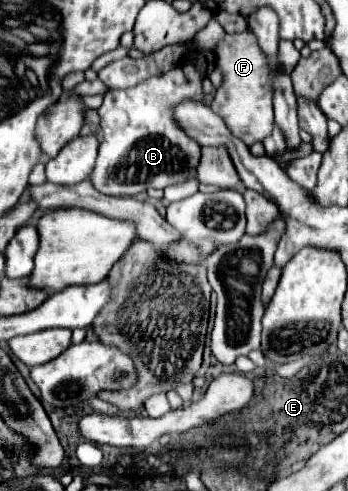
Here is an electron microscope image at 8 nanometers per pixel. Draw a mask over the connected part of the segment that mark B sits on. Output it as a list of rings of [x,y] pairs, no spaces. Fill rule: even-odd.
[[[191,61],[179,63],[165,75],[151,77],[131,89],[107,91],[103,105],[97,109],[101,117],[103,141],[91,173],[91,183],[99,193],[133,197],[149,187],[165,189],[167,185],[195,177],[201,147],[189,139],[173,121],[171,107],[183,99],[203,101],[201,73]]]

